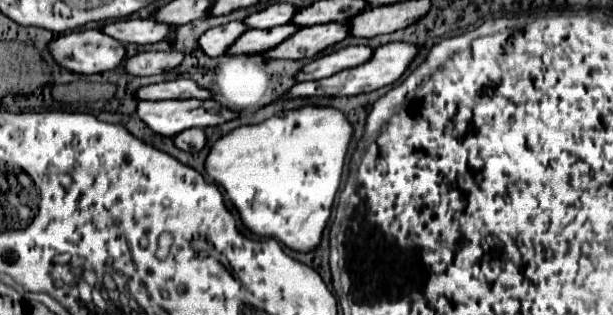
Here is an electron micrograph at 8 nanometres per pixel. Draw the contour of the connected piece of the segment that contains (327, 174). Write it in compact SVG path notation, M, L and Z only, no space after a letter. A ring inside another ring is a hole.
M303 107L287 113L285 117L271 117L259 125L233 129L213 145L205 161L205 169L209 177L227 191L241 215L241 221L253 233L279 239L283 245L297 251L311 251L319 245L323 227L330 218L351 133L353 129L339 109Z

